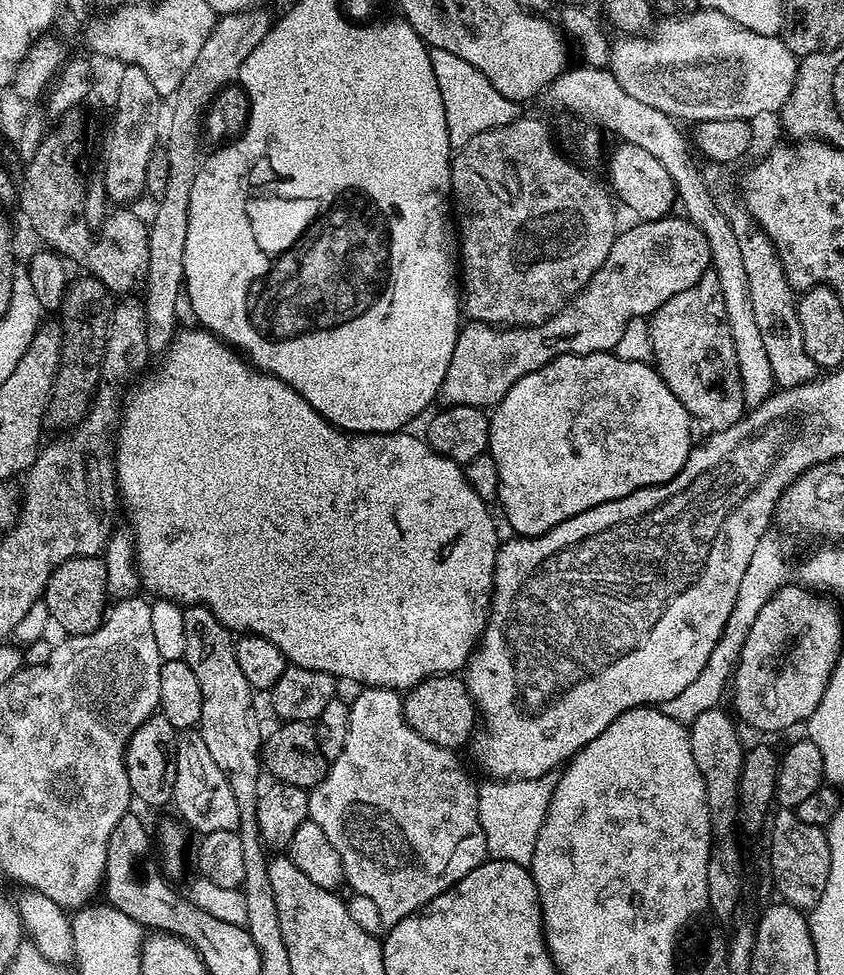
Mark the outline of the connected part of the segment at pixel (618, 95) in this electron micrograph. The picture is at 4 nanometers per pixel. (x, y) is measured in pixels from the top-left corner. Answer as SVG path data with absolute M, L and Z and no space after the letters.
M587 64L572 66L561 72L548 88L553 100L564 109L584 118L588 118L601 129L614 132L621 141L636 145L649 151L662 163L676 187L676 199L683 215L696 224L710 246L712 255L711 271L718 274L718 286L722 290L722 302L726 310L726 322L730 338L734 342L734 354L738 362L738 374L742 382L744 403L749 409L758 407L766 397L772 395L777 387L774 370L770 370L770 357L766 355L766 346L762 343L762 334L758 330L758 321L754 318L754 306L750 302L750 290L746 266L742 266L742 250L738 250L738 238L722 210L716 204L713 189L703 180L699 163L692 160L692 150L679 123L663 114L654 106L631 97L614 78L611 69L596 68Z

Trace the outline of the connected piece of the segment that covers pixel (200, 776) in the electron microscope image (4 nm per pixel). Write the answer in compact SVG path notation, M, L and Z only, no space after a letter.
M186 728L181 729L176 735L175 742L175 780L174 794L172 795L173 807L177 808L183 823L192 831L199 832L199 835L205 836L208 833L218 830L237 831L240 815L235 801L230 783L219 766L215 763L205 741L202 738L199 729Z

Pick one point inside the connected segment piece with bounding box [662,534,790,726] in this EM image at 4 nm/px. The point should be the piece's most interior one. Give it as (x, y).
(768, 572)

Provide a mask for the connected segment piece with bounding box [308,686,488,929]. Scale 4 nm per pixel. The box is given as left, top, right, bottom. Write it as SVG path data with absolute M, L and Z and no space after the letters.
M361 687L356 697L350 700L349 710L349 732L346 734L346 742L342 747L342 752L331 761L328 766L328 773L318 782L318 786L308 793L308 819L313 820L330 838L330 846L338 850L338 858L342 858L344 867L344 878L347 887L352 887L360 896L365 896L370 903L376 907L376 916L384 923L385 929L393 928L402 918L414 914L426 902L438 898L450 886L454 886L470 870L474 870L479 864L484 863L488 856L486 846L486 834L482 830L482 822L478 822L478 784L472 781L472 776L460 765L460 760L455 751L450 748L438 746L432 740L422 738L404 721L404 702L401 693L394 688L370 688Z

